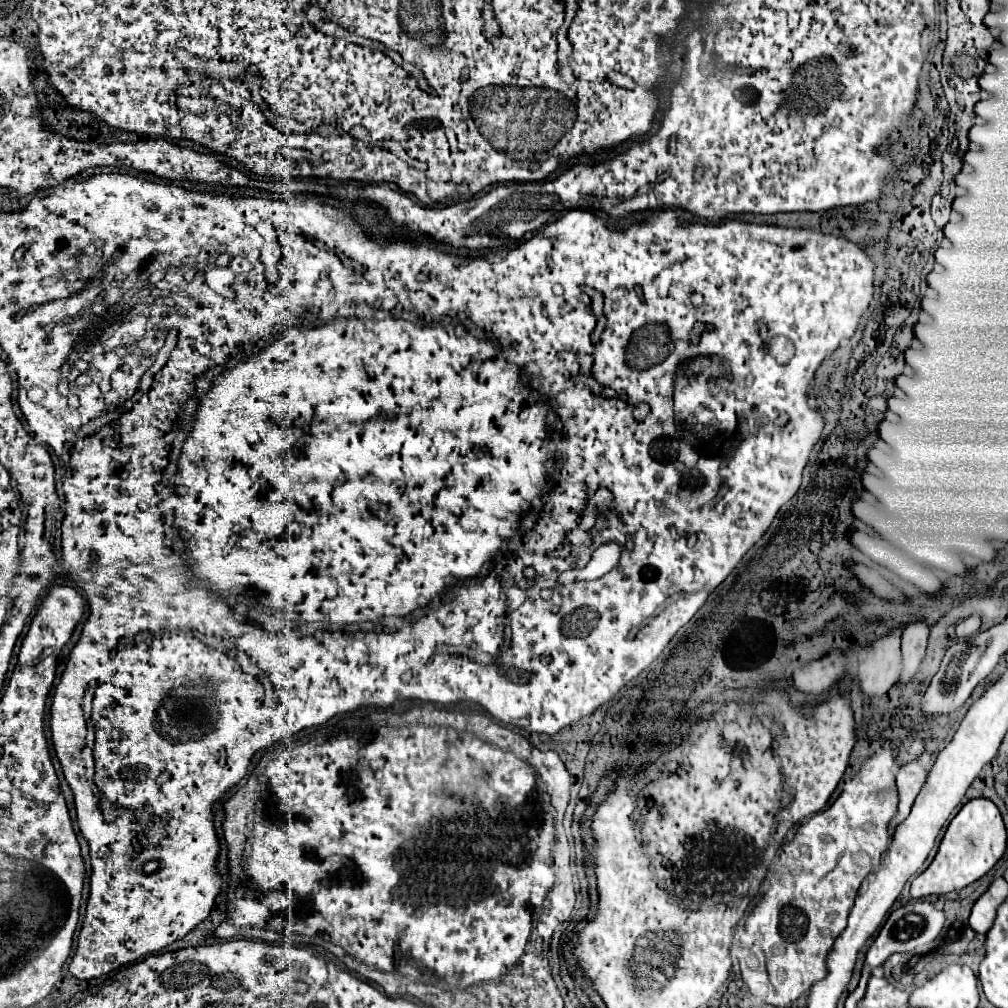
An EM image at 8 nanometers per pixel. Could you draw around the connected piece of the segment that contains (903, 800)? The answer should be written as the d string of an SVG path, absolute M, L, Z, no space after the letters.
M909 762L905 766L899 768L897 772L897 788L899 788L899 812L897 816L891 820L889 826L889 834L893 834L893 830L909 816L909 810L921 790L921 786L925 784L927 778L927 770L923 770L923 766L919 762Z

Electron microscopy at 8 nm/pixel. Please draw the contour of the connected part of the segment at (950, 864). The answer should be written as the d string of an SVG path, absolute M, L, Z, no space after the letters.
M985 798L969 800L951 820L941 840L939 852L929 864L929 868L911 880L911 896L925 898L931 894L947 894L965 888L967 884L975 882L995 866L995 862L1005 852L1005 844L1007 844L1007 832L999 808Z

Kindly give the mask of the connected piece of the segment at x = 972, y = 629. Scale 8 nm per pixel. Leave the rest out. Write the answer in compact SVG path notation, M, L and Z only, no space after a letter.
M973 614L973 616L969 616L967 620L963 620L963 622L959 622L959 626L957 626L957 636L959 638L969 638L969 636L973 636L975 632L979 632L979 626L981 626L981 618L977 616L977 614Z

